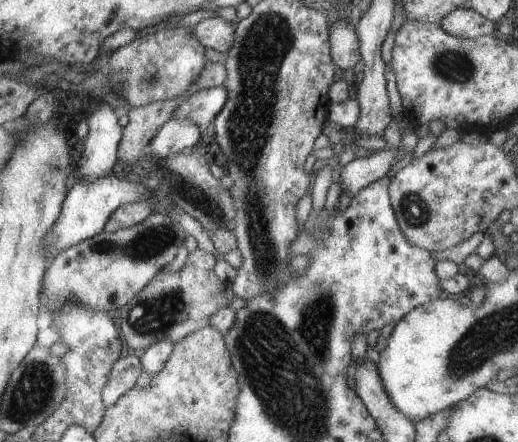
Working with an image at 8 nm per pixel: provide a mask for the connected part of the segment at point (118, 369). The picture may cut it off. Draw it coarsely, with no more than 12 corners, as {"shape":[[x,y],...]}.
{"shape":[[118,358],[102,392],[106,407],[134,388],[140,358]]}

